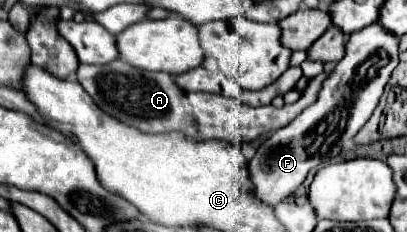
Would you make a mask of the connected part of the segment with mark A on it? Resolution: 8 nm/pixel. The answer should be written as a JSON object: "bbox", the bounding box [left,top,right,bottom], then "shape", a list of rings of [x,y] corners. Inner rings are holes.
{"bbox":[76,61,328,143],"shape":[[[112,61],[110,65],[80,65],[76,71],[78,83],[88,91],[88,95],[112,117],[138,127],[148,133],[182,131],[190,139],[222,139],[232,143],[248,143],[260,135],[272,133],[304,111],[304,107],[316,101],[316,95],[328,75],[320,73],[310,79],[302,97],[294,105],[284,105],[276,109],[274,105],[248,107],[236,99],[212,95],[212,93],[188,93],[174,85],[168,73],[154,73],[136,69],[124,61]]]}

